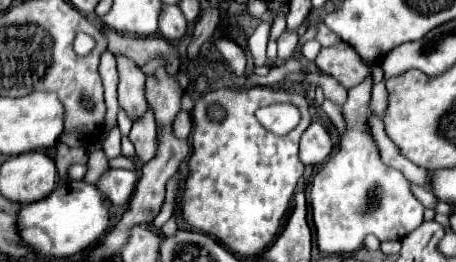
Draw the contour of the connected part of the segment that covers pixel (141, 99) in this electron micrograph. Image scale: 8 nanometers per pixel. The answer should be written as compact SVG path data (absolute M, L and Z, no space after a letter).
M115 54L115 56L117 56L117 72L119 72L119 106L129 114L131 120L135 120L147 108L147 100L143 92L145 74L131 58L123 54Z

